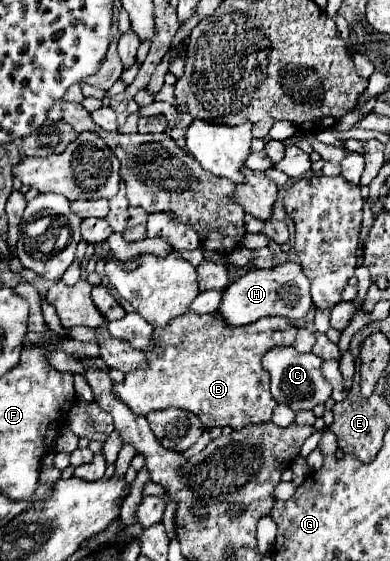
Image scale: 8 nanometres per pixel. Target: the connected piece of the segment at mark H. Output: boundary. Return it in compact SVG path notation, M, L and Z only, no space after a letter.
M280 264L272 270L250 270L244 276L240 276L236 282L226 286L222 292L220 306L216 314L228 324L228 326L244 326L250 322L256 322L264 316L284 316L284 318L304 318L306 312L312 306L310 298L310 280L302 272L300 264Z

